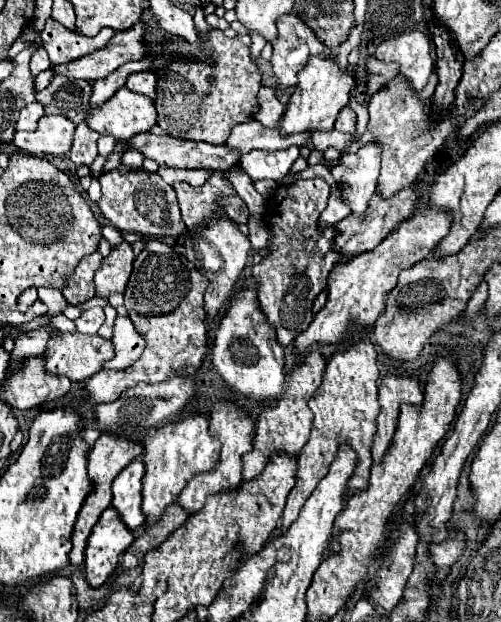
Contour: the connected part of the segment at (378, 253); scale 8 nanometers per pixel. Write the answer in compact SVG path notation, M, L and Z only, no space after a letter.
M430 211L430 213L416 213L412 219L404 221L394 235L386 237L376 249L358 253L352 259L340 263L328 279L328 301L326 305L314 315L314 321L306 331L302 331L294 345L298 351L306 351L314 343L342 343L344 333L352 329L356 323L370 327L376 323L378 315L386 307L386 293L390 293L396 283L400 271L412 267L414 263L426 259L442 237L450 231L452 215Z

